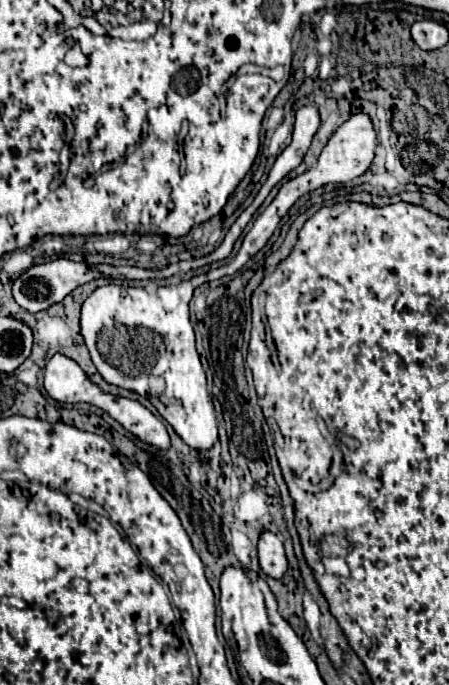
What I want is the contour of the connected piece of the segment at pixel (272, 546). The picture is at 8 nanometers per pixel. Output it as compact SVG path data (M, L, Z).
M263 531L259 535L259 543L257 543L257 555L259 555L259 565L261 569L273 577L273 579L281 579L287 571L287 559L285 559L285 549L281 539L271 533L271 531Z

